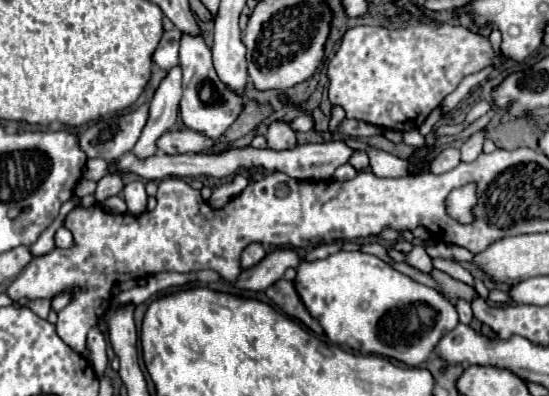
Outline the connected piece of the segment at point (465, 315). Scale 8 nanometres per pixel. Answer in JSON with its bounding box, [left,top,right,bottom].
[455,300,473,324]

